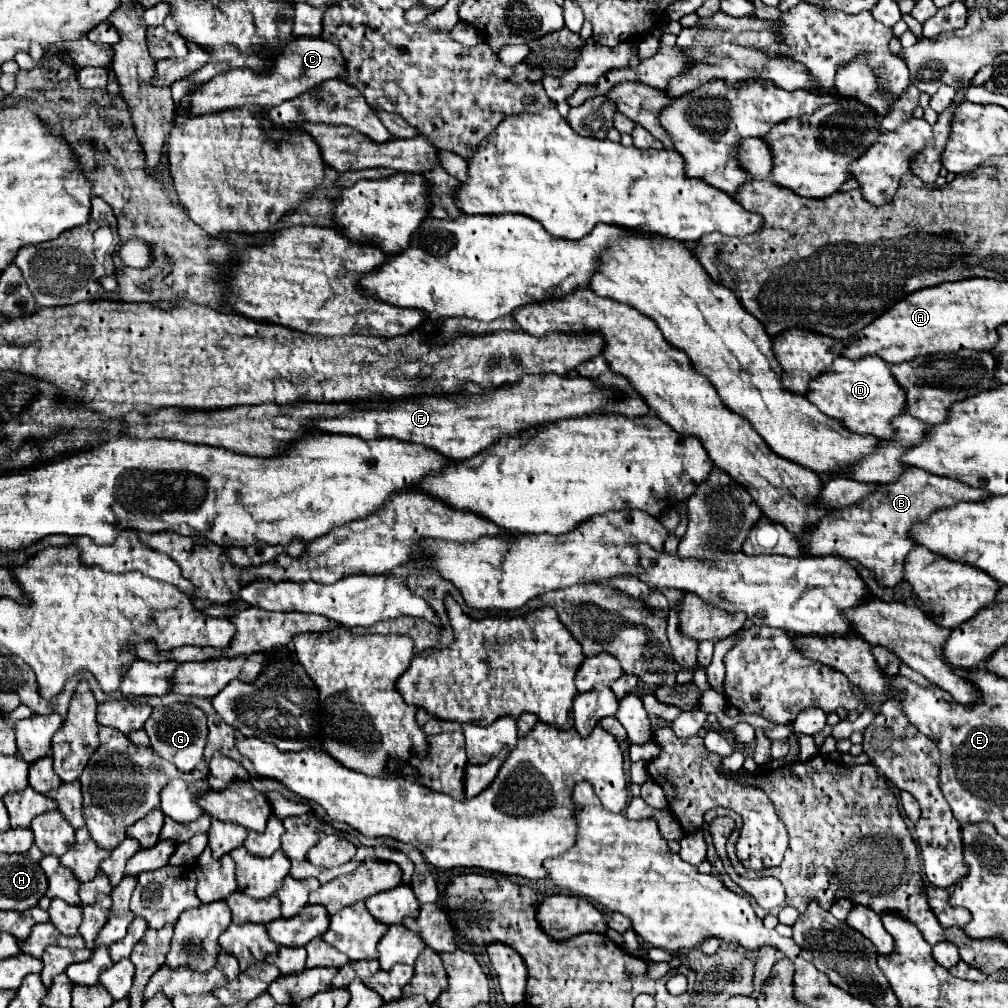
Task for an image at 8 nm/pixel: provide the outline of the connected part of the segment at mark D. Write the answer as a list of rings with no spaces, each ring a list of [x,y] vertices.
[[[839,356],[823,374],[811,380],[807,400],[829,418],[839,420],[853,434],[889,440],[895,434],[891,420],[903,412],[905,392],[899,388],[897,380],[891,378],[889,364],[877,356],[863,356],[859,360]]]

